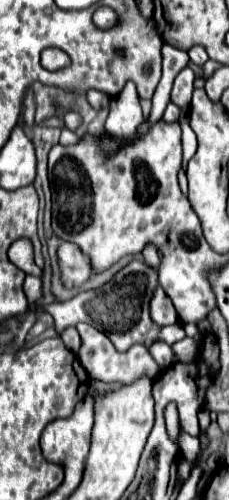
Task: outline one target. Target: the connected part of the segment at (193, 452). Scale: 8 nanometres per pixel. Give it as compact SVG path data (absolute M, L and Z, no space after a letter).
M180 432L178 441L182 456L190 462L196 461L200 453L199 438Z

